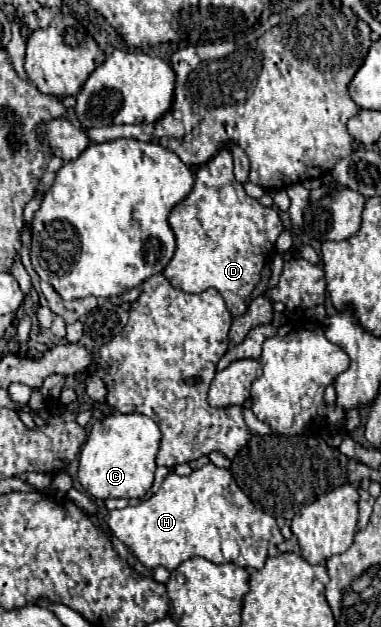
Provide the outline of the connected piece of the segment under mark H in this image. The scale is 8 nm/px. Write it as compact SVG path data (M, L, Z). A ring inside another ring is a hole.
M214 463L192 471L188 477L168 475L160 491L148 501L110 511L106 523L148 569L164 565L172 571L192 557L204 557L215 564L231 562L244 569L260 569L264 567L268 549L282 543L276 519L260 511L240 491L228 469L216 467Z

